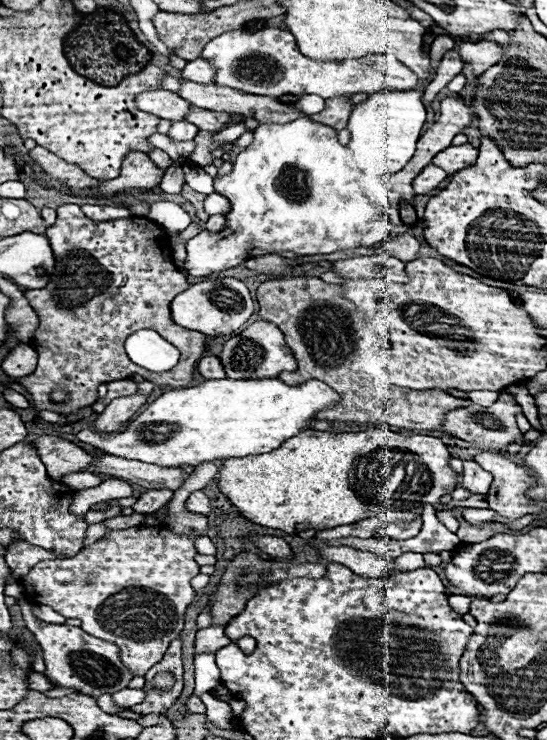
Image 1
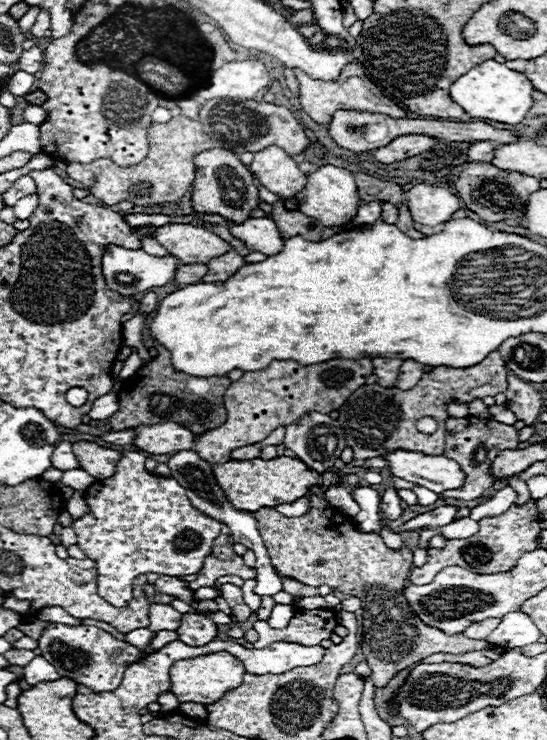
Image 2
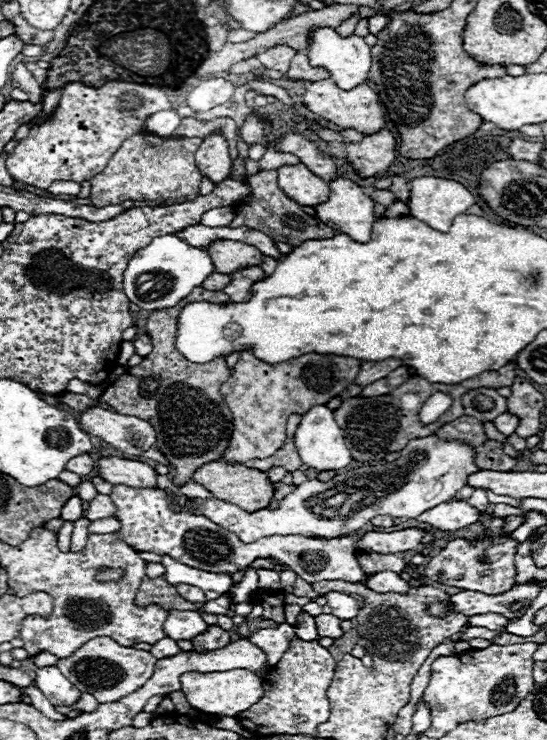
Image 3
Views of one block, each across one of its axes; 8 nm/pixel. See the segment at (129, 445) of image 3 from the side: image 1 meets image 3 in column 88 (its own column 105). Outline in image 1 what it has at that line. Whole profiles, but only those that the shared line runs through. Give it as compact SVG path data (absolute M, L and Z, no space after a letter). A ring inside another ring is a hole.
M132 394L132 396L112 400L106 406L106 410L102 414L98 414L98 420L94 422L94 428L102 430L102 434L118 432L122 426L126 426L126 422L130 422L130 418L136 414L136 410L144 402L146 402L146 396L140 396L140 394Z

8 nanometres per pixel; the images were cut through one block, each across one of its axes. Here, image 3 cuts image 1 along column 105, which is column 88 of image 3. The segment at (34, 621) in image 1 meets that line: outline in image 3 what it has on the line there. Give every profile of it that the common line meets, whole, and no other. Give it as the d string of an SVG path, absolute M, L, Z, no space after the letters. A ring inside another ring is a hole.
M98 636L82 644L72 656L60 658L58 668L80 692L92 694L100 704L104 702L116 702L118 698L134 692L138 686L142 686L150 674L154 672L156 658L146 650L136 650L128 646L120 646L116 640L108 636Z

